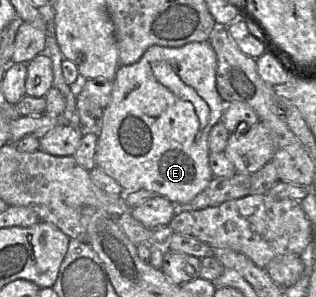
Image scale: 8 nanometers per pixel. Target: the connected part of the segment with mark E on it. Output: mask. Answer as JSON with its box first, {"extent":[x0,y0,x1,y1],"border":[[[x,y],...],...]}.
{"extent":[95,42,226,207],"border":[[[190,42],[181,47],[163,47],[153,45],[149,47],[142,57],[134,64],[120,65],[113,80],[111,99],[104,108],[102,127],[98,135],[98,144],[95,154],[96,166],[103,169],[113,177],[125,192],[135,192],[140,189],[152,191],[164,196],[177,207],[189,204],[211,182],[214,175],[209,163],[209,135],[212,127],[221,121],[226,103],[219,95],[216,88],[217,56],[210,42]]]}

